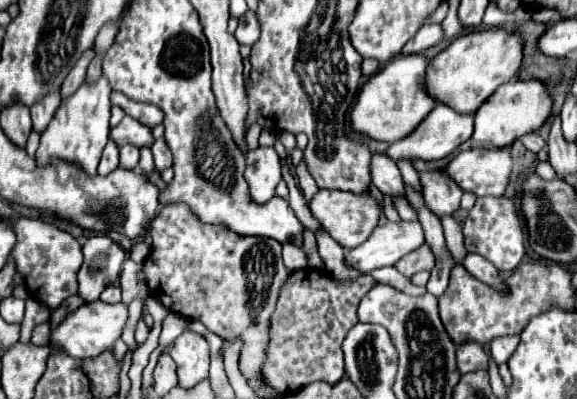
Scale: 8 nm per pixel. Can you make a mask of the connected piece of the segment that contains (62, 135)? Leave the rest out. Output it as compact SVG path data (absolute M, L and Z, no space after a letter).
M100 76L96 82L84 82L74 94L62 98L58 110L54 112L54 118L46 126L40 138L40 148L36 152L36 158L40 164L46 164L50 156L76 162L80 168L84 168L90 176L96 174L102 150L106 146L110 128L110 84L106 76Z

